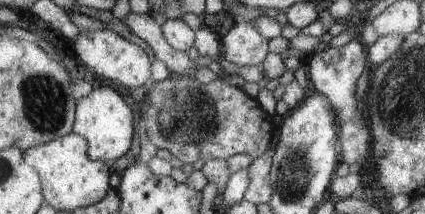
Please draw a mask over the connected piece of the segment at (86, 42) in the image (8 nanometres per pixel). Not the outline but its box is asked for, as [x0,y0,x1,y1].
[73,28,151,89]

